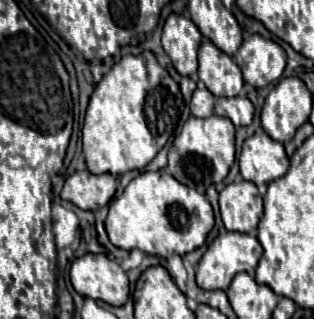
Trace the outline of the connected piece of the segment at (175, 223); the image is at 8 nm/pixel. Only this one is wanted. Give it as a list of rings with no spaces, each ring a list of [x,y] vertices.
[[[166,170],[138,174],[124,188],[122,196],[110,202],[110,210],[108,210],[108,218],[106,218],[106,232],[108,232],[110,242],[116,248],[122,248],[122,250],[128,250],[128,252],[130,250],[142,250],[144,254],[160,256],[160,258],[170,258],[174,254],[184,256],[184,254],[204,246],[212,228],[214,228],[214,212],[212,212],[212,206],[210,206],[208,198],[204,194],[200,194],[198,190],[180,184]]]

